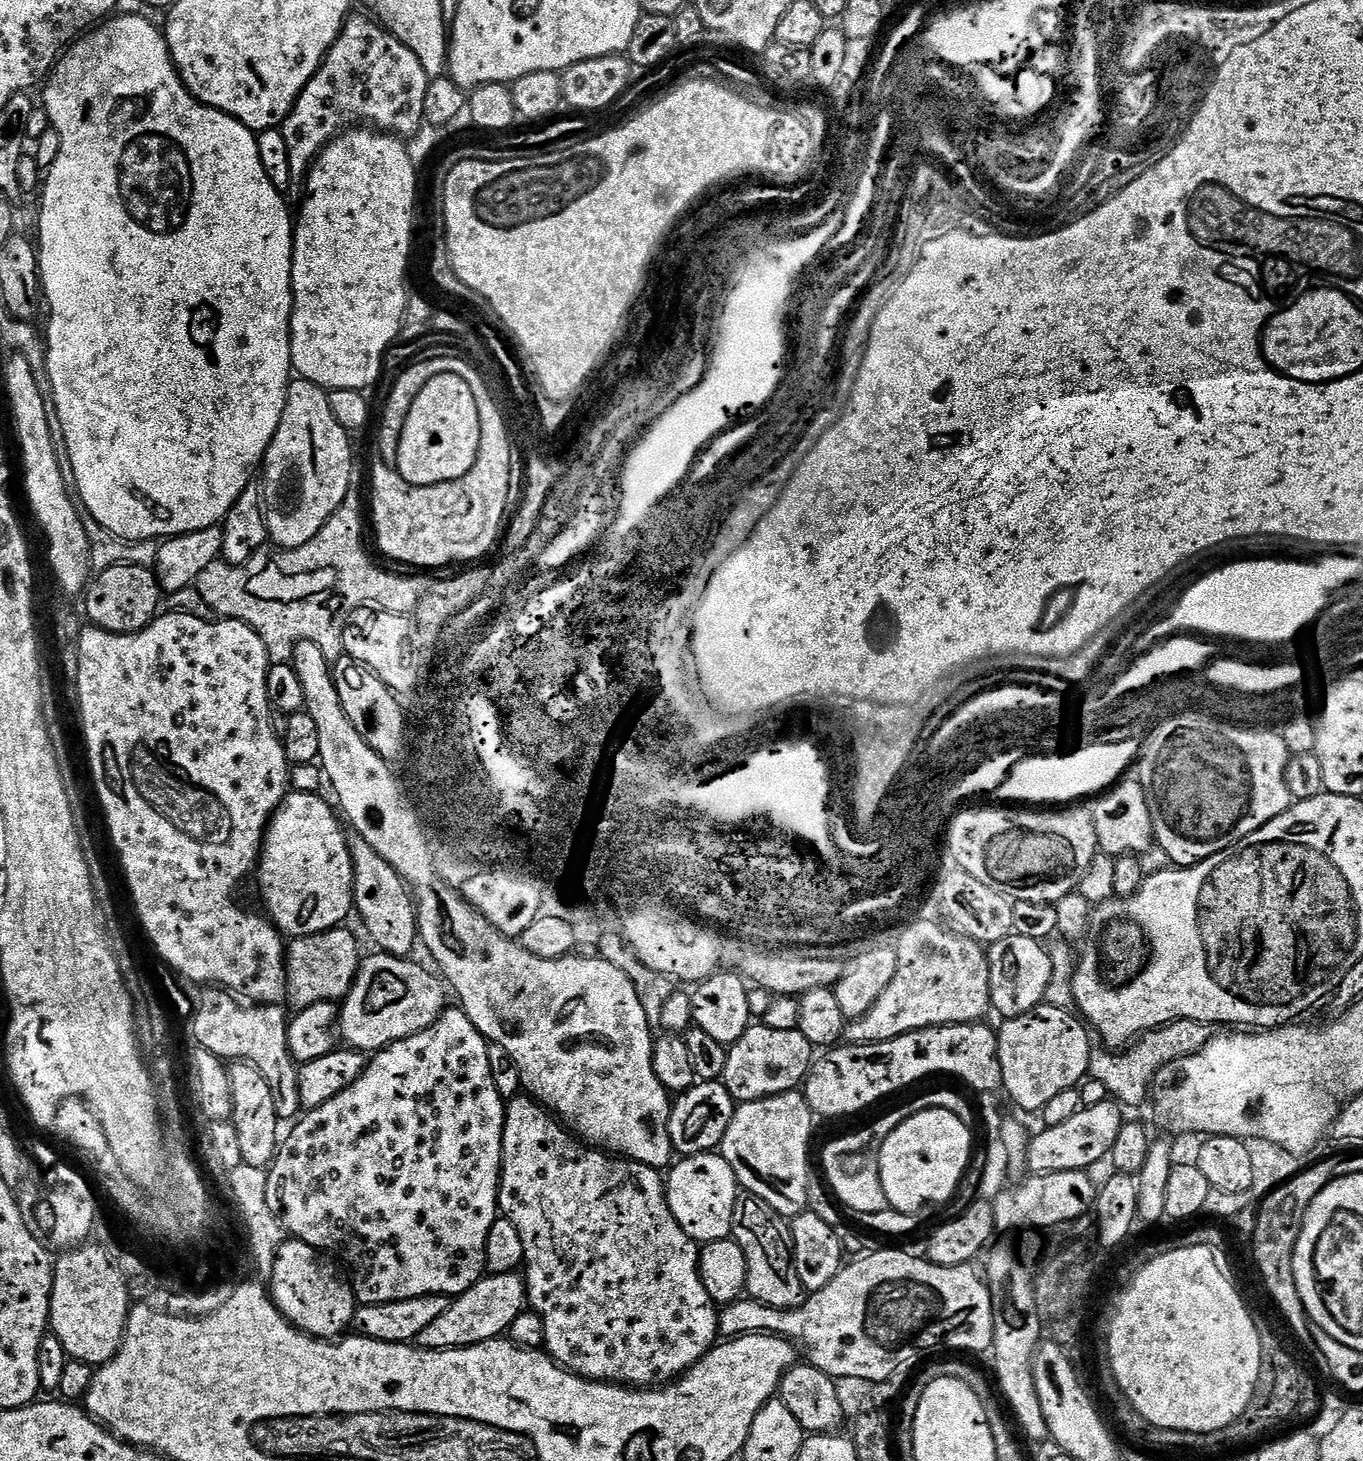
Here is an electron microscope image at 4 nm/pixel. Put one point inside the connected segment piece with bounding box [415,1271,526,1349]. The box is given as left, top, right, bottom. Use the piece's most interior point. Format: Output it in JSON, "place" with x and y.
{"place":[485,1311]}

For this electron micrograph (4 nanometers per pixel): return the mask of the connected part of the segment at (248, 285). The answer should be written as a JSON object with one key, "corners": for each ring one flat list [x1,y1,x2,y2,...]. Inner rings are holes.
{"corners":[[119,16,81,35,57,59,55,68,43,85,42,106,48,112,49,125,60,139,58,158,54,158,47,168,39,193,40,282,46,301,46,316,48,312,48,349,44,352,44,368,48,371,48,384,52,387,50,404,54,409,54,420,68,447,67,463,68,460,72,463,70,476,78,497,86,504,86,510,119,540,159,541,217,527,248,484,253,483,252,471,261,467,266,450,278,430,278,422,282,422,288,386,294,376,294,216,288,213,285,193,279,192,274,182,266,178,266,170,262,170,257,133,225,112,206,106,194,98,190,90,186,90,159,27,155,28,140,16]]}

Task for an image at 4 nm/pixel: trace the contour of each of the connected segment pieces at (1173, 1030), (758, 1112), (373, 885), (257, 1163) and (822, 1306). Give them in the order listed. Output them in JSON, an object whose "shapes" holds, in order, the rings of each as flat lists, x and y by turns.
{"shapes":[[[1175,1020,1144,1033,1131,1046,1123,1050,1109,1050,1100,1046,1095,1049,1088,1063,1088,1076,1106,1086,1109,1097,1125,1109,1140,1108,1149,1103,1148,1087,1153,1087,1155,1078,1167,1064,1194,1056,1203,1050,1214,1035,1213,1029,1197,1020]],[[797,1090,740,1104,732,1115,730,1126,726,1126,726,1134,718,1149,720,1155,726,1158,726,1162,730,1162,730,1170,734,1170,741,1189,747,1195,762,1198,766,1206,775,1210,777,1217,798,1216,809,1207,808,1143,812,1140,812,1120,814,1121,814,1113,809,1108,803,1091]],[[352,834,347,837,348,853,351,856,352,899,355,915,360,915,368,936,377,944,381,953,407,957,412,947,417,947,416,906,407,884,362,837]],[[232,1062,227,1065,232,1112,230,1123,237,1132,240,1159,250,1167,267,1169,276,1158,278,1135,278,1102,273,1099,270,1086,252,1064]],[[880,1248,861,1260,851,1260,830,1278,830,1282,826,1282,826,1286,822,1286,822,1290,811,1293,797,1308,775,1308,751,1298,734,1301,719,1313,719,1335,724,1338,754,1334,780,1336,799,1346,803,1359,833,1380,865,1380,868,1384,880,1384,890,1379,900,1364,908,1364,939,1348,986,1353,991,1349,994,1330,992,1293,989,1285,980,1281,972,1264,938,1266,923,1255,915,1256,900,1248]]]}

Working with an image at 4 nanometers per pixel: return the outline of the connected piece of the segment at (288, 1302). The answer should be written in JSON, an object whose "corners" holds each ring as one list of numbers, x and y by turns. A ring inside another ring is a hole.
{"corners":[[285,1239,285,1244,275,1245,270,1260,270,1295,272,1303,293,1328,322,1340,331,1341,349,1331,352,1315,358,1301,351,1284,336,1277,332,1268,324,1265,325,1257,306,1242]]}

